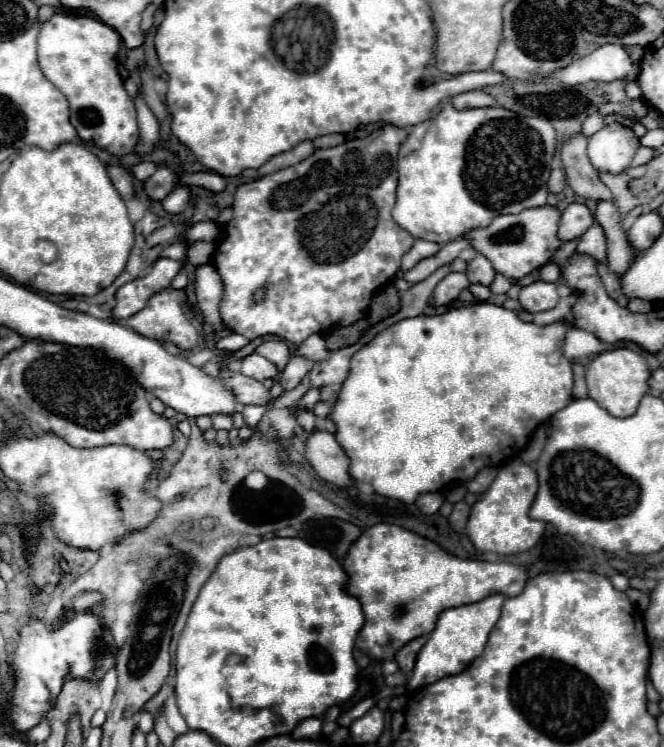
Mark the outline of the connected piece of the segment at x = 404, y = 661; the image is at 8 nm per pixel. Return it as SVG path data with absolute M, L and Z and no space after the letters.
M419 636L417 640L411 640L409 644L405 644L405 646L397 652L395 662L399 664L399 668L401 668L407 676L411 676L413 666L415 666L415 660L417 660L417 654L419 654L419 650L425 646L425 640L427 640L427 636Z

